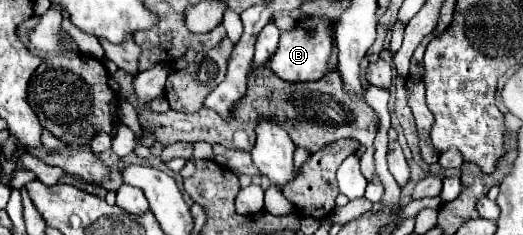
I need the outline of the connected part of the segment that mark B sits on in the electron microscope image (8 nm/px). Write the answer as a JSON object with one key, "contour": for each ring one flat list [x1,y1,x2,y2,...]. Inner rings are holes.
{"contour":[[306,16,296,20,296,26,288,32,280,34,280,44,276,54,270,60,270,68,283,80,290,82,316,81,328,74,332,56,332,38,330,38,330,22,318,16],[300,24,312,24,310,28,302,28]]}

